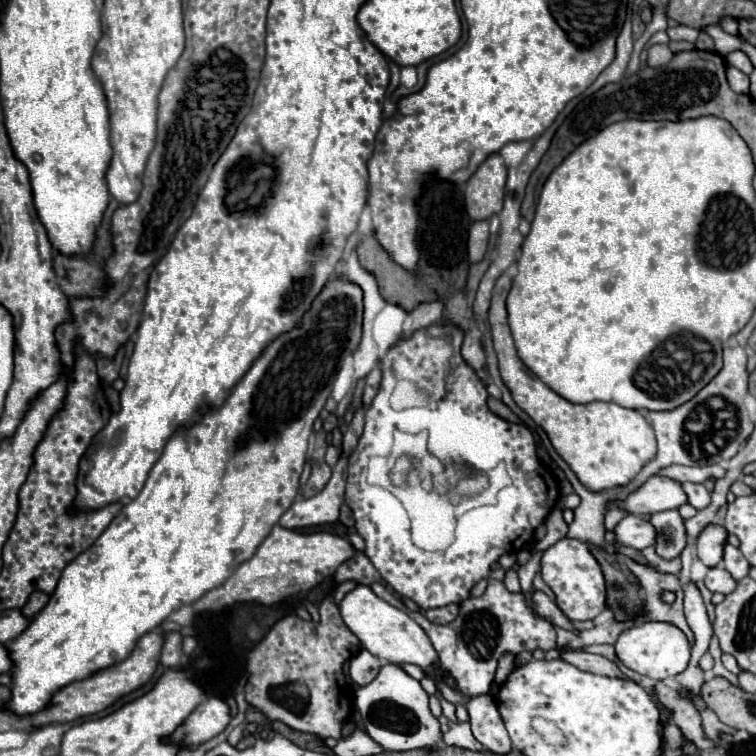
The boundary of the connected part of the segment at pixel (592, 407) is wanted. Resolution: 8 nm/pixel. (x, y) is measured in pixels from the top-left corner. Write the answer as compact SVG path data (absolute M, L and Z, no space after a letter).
M502 274L496 280L492 292L492 304L488 312L490 332L494 340L494 350L500 362L500 376L508 390L512 392L514 402L548 434L556 452L568 462L574 474L582 484L590 490L606 490L612 486L628 484L642 468L642 464L654 458L654 430L642 416L642 412L618 406L614 402L588 402L588 404L572 404L550 390L540 378L530 374L524 362L516 354L516 346L508 326L506 298L512 288L512 280Z

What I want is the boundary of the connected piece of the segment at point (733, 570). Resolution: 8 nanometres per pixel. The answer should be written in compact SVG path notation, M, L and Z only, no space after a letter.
M726 544L726 548L724 548L722 566L730 572L730 576L732 576L734 580L742 580L742 578L748 574L748 570L750 570L750 564L748 564L748 560L742 556L742 552L740 552L738 548L730 546L730 544Z

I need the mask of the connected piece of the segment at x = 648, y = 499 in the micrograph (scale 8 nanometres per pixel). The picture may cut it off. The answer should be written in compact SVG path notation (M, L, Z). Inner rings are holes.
M652 476L638 490L628 494L624 500L612 500L608 506L626 510L636 516L646 516L646 514L678 508L684 502L686 502L686 494L682 492L680 482L666 480L664 476Z

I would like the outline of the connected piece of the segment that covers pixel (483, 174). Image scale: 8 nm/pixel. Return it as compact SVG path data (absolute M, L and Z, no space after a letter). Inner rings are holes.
M490 154L464 188L466 210L472 220L488 220L502 210L506 166L500 154Z

